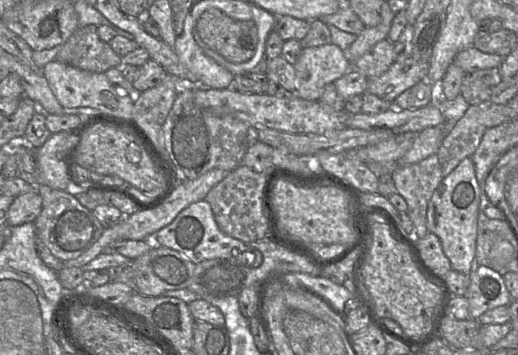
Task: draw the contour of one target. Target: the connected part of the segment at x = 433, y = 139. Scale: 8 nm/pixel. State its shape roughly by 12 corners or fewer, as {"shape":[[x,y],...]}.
{"shape":[[441,126],[418,133],[398,160],[413,165],[438,152],[447,134]]}

